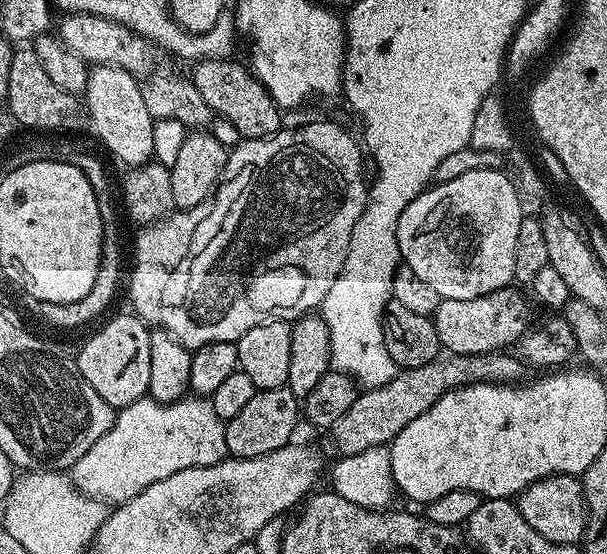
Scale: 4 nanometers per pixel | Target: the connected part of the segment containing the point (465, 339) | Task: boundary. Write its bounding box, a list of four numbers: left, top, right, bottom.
[433,290,529,355]

